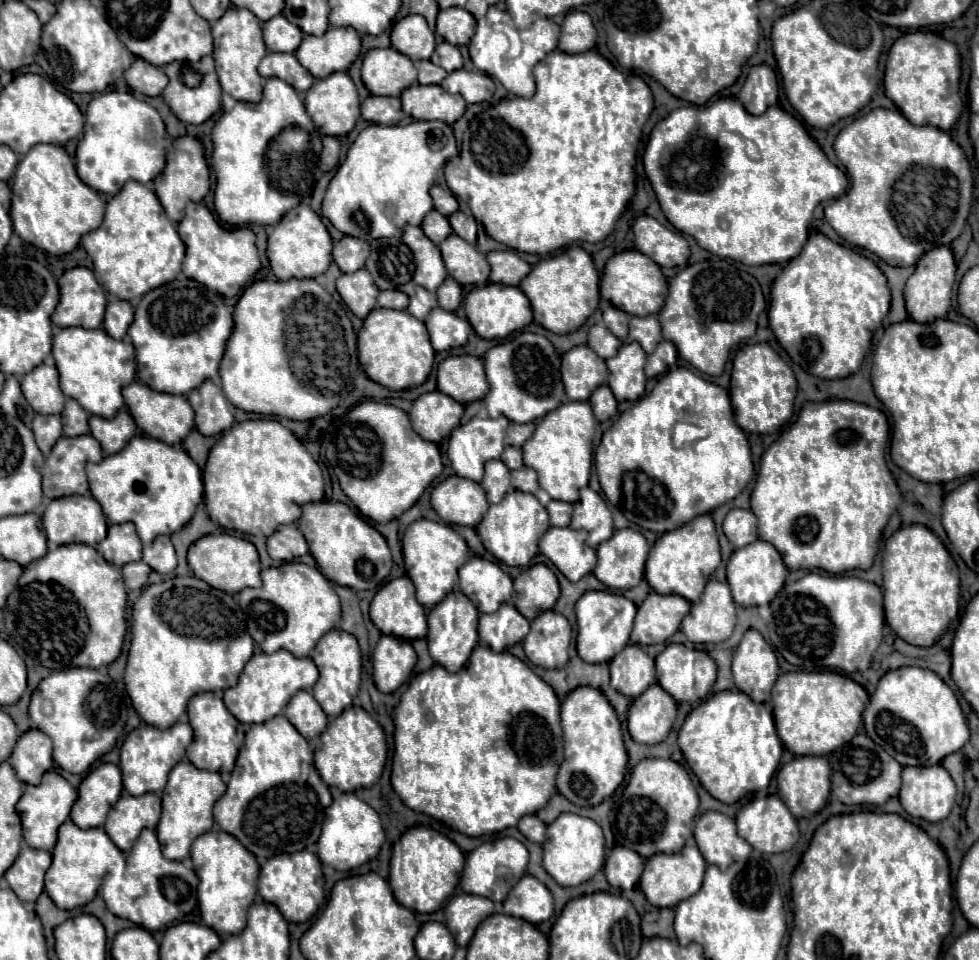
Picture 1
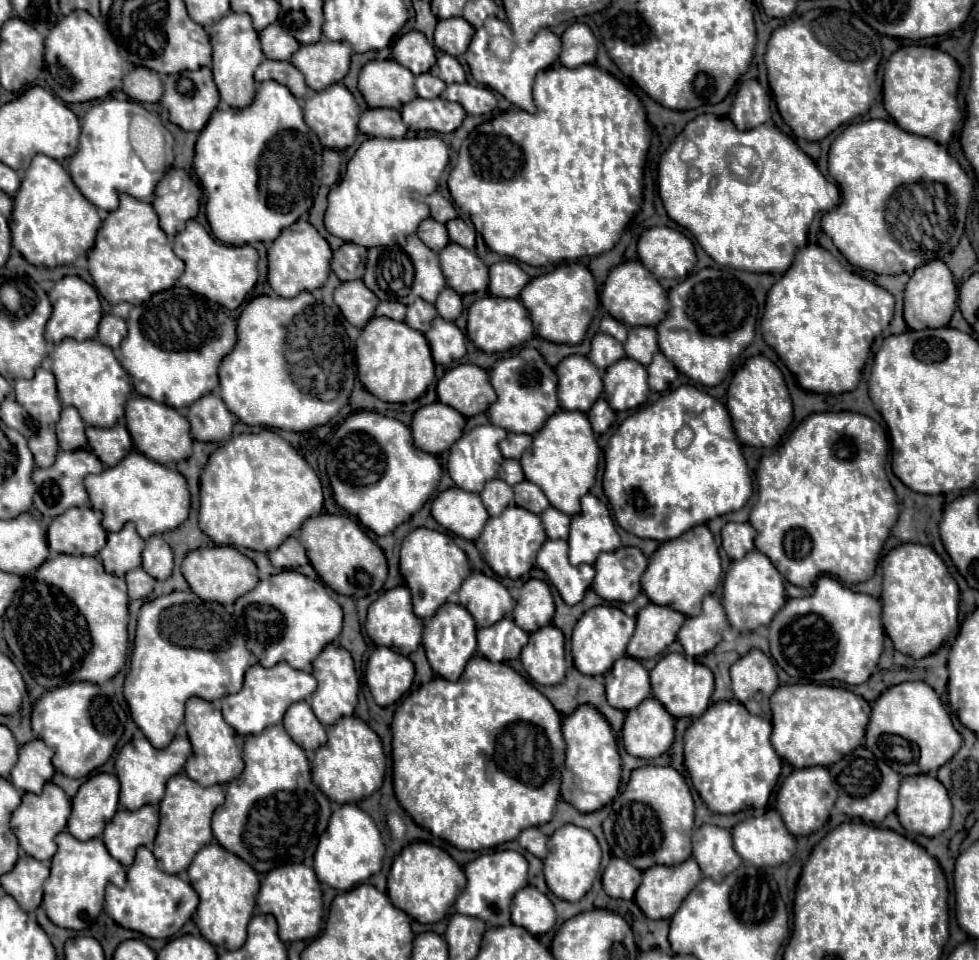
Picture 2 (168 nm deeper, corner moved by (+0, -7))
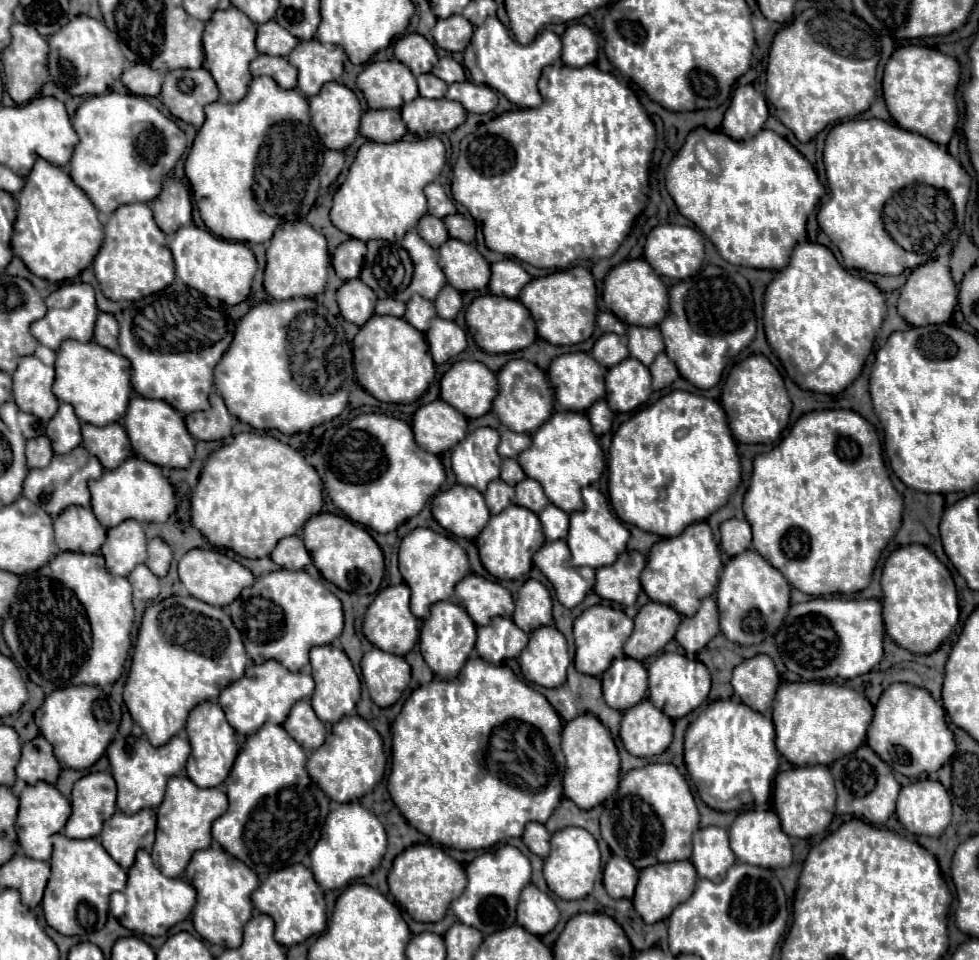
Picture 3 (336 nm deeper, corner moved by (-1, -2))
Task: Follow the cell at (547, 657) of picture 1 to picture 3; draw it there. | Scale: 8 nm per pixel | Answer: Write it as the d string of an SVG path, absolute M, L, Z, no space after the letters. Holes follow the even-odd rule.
M555 626L537 628L519 656L521 674L545 688L557 688L565 682L569 662L567 640Z

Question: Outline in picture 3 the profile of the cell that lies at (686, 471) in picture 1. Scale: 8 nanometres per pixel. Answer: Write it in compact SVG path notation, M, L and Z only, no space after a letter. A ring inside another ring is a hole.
M673 390L655 404L635 412L619 426L609 448L609 500L613 510L623 522L663 538L679 536L691 522L707 520L707 516L727 504L739 480L741 466L737 446L723 408L711 398L685 390Z

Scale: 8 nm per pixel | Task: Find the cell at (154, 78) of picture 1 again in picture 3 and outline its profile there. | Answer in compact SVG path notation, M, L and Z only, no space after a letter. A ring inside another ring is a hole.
M133 64L123 72L121 82L135 96L157 96L161 92L163 76L161 76L161 72L153 70L151 66Z

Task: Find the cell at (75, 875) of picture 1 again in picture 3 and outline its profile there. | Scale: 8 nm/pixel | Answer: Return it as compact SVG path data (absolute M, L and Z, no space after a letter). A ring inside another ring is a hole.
M55 834L51 842L51 878L41 902L47 924L63 936L85 936L101 930L107 922L109 896L111 892L125 890L127 872L109 858L97 838L71 840L65 834Z

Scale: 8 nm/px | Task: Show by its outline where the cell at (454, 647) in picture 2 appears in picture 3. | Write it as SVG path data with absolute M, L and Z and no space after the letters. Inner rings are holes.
M437 602L431 608L431 616L423 622L421 636L419 636L419 648L421 656L435 674L435 678L455 678L465 664L467 656L471 654L475 646L475 624L465 614L465 610L459 604L453 602Z

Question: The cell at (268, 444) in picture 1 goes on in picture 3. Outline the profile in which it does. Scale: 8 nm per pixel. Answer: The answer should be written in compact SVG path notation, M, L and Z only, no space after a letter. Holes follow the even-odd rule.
M241 432L241 434L237 434L227 446L223 446L221 450L217 450L217 452L207 460L207 464L203 466L201 476L199 476L199 484L193 488L193 494L191 494L191 524L193 524L215 548L233 550L235 554L239 554L239 556L243 556L243 558L265 558L265 556L269 556L269 554L273 552L275 544L277 544L281 538L297 534L297 532L303 528L303 524L305 524L311 516L315 516L315 514L321 512L321 508L323 508L323 484L321 484L321 478L319 478L319 474L315 472L315 468L309 466L309 464L305 462L305 458L303 458L295 448L291 448L289 444L283 444L283 442L279 442L279 440L271 438L271 436L265 436L265 434Z

